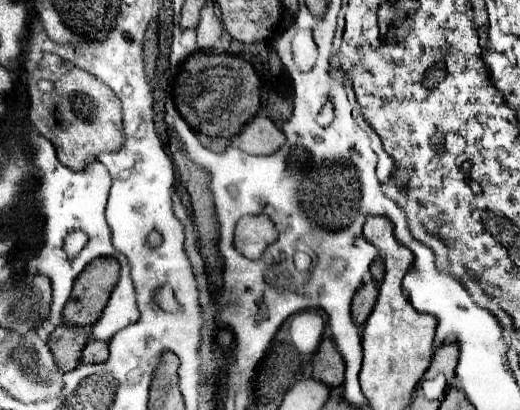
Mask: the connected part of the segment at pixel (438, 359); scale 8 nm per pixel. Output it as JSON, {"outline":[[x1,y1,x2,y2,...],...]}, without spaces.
{"outline":[[447,344,447,346,437,348,435,354,433,354,433,362,431,362,429,370,425,372,423,380,431,380,437,374,445,374,447,384,449,384,449,380,453,380,453,376,455,376,457,356,459,356,459,352,457,352,457,346,455,344]]}

